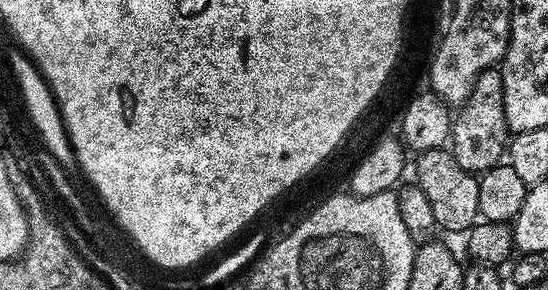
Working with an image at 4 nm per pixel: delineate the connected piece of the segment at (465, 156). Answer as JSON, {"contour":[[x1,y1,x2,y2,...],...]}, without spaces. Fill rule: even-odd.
{"contour":[[496,71,480,73,472,84,470,95,463,105,459,106,458,116,452,122,450,152,466,171,483,175,486,170,501,164,506,153,506,138,509,133,504,118,504,92,500,74]]}

